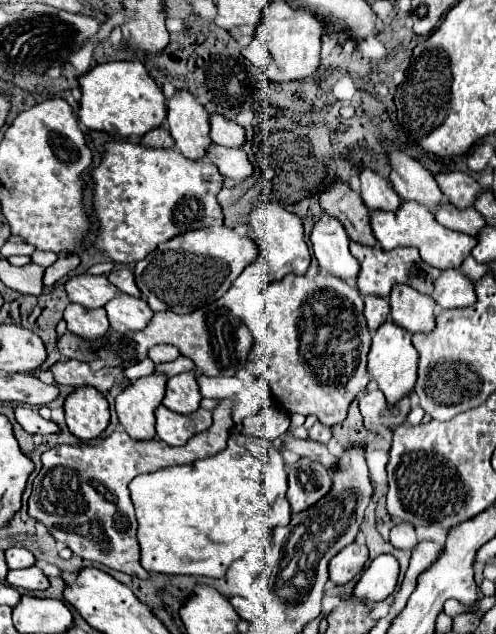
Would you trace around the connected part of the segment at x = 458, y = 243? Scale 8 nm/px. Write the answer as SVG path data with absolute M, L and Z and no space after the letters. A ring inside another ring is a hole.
M403 202L401 210L397 210L397 212L373 210L369 214L369 222L371 222L373 234L379 240L383 250L393 250L397 246L415 246L415 248L419 248L421 258L429 266L435 266L439 270L459 268L461 262L471 254L473 246L477 244L477 238L473 238L469 234L457 234L457 232L441 226L433 218L433 214L419 202Z

